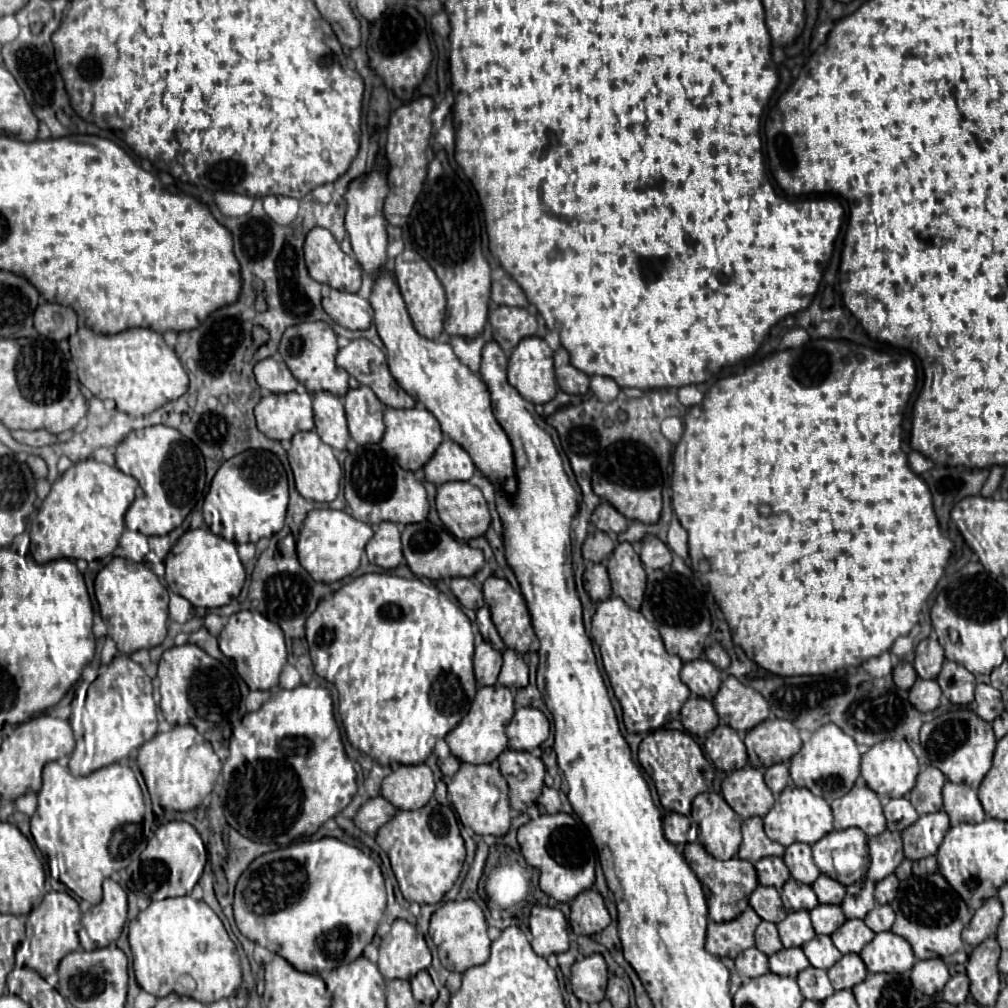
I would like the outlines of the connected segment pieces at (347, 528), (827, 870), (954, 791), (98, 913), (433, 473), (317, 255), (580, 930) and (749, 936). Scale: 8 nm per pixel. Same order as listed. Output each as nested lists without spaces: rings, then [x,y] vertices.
[[[315,509],[307,515],[303,529],[297,539],[297,555],[299,563],[309,571],[315,581],[335,583],[343,577],[349,577],[361,561],[367,541],[373,537],[373,529],[367,523],[353,519],[345,511],[333,509]]]
[[[857,827],[831,831],[813,845],[813,861],[823,875],[851,885],[869,869],[867,835]]]
[[[947,781],[943,787],[943,809],[951,819],[951,825],[959,823],[981,823],[985,811],[977,799],[977,791],[969,785]]]
[[[107,879],[103,883],[103,901],[91,907],[81,919],[83,925],[78,934],[81,947],[86,951],[107,947],[119,939],[125,921],[127,893],[119,883]]]
[[[445,439],[429,463],[423,467],[425,479],[441,485],[447,481],[469,481],[475,473],[475,465],[469,453],[451,439]]]
[[[315,227],[307,233],[305,263],[309,275],[319,283],[349,293],[357,293],[361,287],[361,265],[343,253],[335,237],[323,227]]]
[[[597,889],[583,891],[571,903],[571,929],[575,935],[595,935],[611,923],[605,901]]]
[[[747,907],[737,919],[727,923],[709,921],[705,949],[715,957],[735,959],[741,951],[755,947],[755,929],[759,923],[761,917],[753,911],[753,907]]]

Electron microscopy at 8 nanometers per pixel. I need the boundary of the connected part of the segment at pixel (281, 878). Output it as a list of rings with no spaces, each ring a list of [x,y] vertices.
[[[323,837],[319,841],[301,841],[301,843],[293,843],[289,847],[283,847],[283,849],[277,849],[277,851],[271,851],[271,853],[265,853],[261,857],[257,857],[249,867],[247,871],[239,877],[237,881],[237,887],[235,887],[235,901],[233,901],[233,911],[235,911],[235,923],[239,927],[239,931],[251,939],[253,943],[259,943],[261,947],[281,955],[283,959],[287,959],[293,967],[297,967],[299,971],[307,971],[307,973],[321,973],[325,969],[335,969],[339,965],[345,965],[345,963],[351,963],[353,959],[361,957],[365,945],[371,943],[373,935],[375,935],[375,929],[377,929],[377,923],[379,919],[383,917],[383,911],[385,911],[385,881],[383,881],[383,873],[381,873],[381,867],[369,857],[365,855],[361,849],[353,847],[353,845],[347,845],[339,839],[333,839],[333,837]]]

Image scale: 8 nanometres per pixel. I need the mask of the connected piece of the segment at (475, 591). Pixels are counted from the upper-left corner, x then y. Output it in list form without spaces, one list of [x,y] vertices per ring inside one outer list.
[[[455,577],[451,581],[451,591],[453,595],[459,599],[459,603],[467,609],[477,611],[479,607],[483,607],[483,591],[467,577]]]

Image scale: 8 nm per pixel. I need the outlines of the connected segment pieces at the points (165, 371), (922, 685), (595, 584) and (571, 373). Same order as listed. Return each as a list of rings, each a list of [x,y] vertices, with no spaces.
[[[83,327],[75,335],[69,337],[71,343],[71,357],[79,361],[79,381],[99,399],[113,399],[117,403],[117,409],[131,415],[131,417],[143,417],[159,407],[163,407],[169,401],[179,399],[187,387],[189,377],[183,369],[179,357],[167,343],[163,341],[161,333],[155,333],[151,329],[127,329],[117,335],[97,335],[91,329]]]
[[[917,679],[917,683],[909,689],[909,701],[923,713],[937,709],[941,699],[941,687],[937,685],[937,681],[925,681],[925,679]]]
[[[601,563],[587,569],[583,579],[585,579],[585,591],[589,593],[589,597],[595,603],[611,597],[611,583],[609,583],[609,577],[607,577],[607,569]]]
[[[559,347],[555,351],[555,375],[557,375],[557,385],[571,395],[585,395],[589,389],[589,375],[583,371],[575,369],[569,363],[569,353]]]

